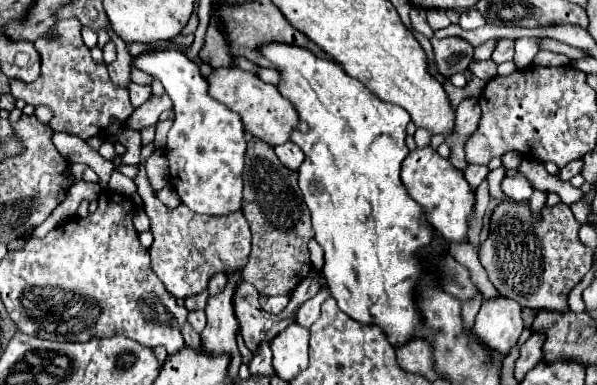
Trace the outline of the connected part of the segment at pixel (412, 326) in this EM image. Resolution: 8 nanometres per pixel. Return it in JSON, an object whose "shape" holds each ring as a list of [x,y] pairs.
{"shape":[[[268,42],[258,52],[276,66],[280,74],[278,92],[300,112],[300,122],[308,124],[306,132],[300,132],[298,128],[292,130],[290,140],[298,144],[306,156],[298,168],[298,180],[304,202],[310,208],[316,242],[324,250],[322,274],[330,294],[336,298],[340,310],[354,320],[380,326],[394,346],[428,334],[414,308],[414,290],[424,274],[424,264],[416,252],[418,248],[428,246],[434,234],[424,214],[420,214],[420,206],[408,196],[400,180],[402,162],[408,156],[404,140],[410,114],[396,104],[380,102],[362,82],[350,78],[338,62],[318,58],[308,48]]]}

